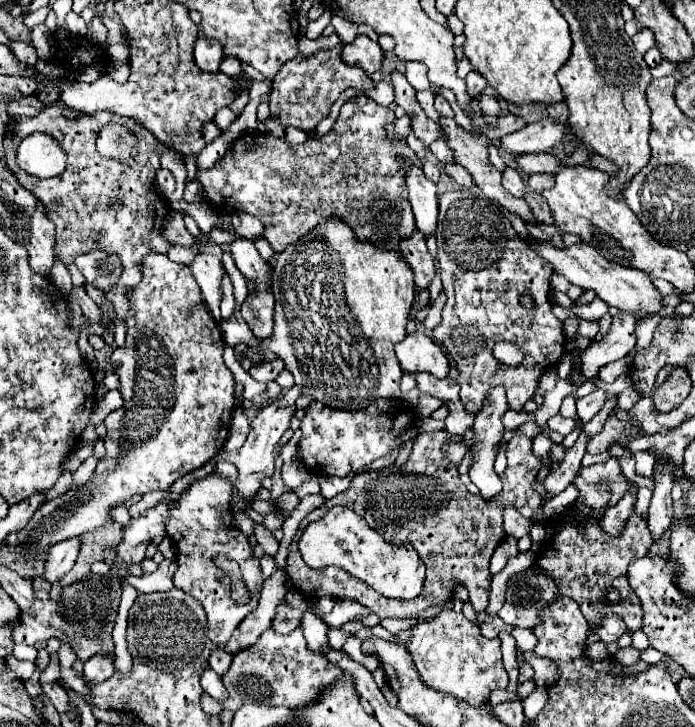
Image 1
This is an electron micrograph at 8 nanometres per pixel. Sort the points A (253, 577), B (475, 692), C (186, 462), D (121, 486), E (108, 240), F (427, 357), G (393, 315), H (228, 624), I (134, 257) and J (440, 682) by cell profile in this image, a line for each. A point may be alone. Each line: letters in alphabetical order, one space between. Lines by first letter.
A H
B J
C D
E I
F
G

